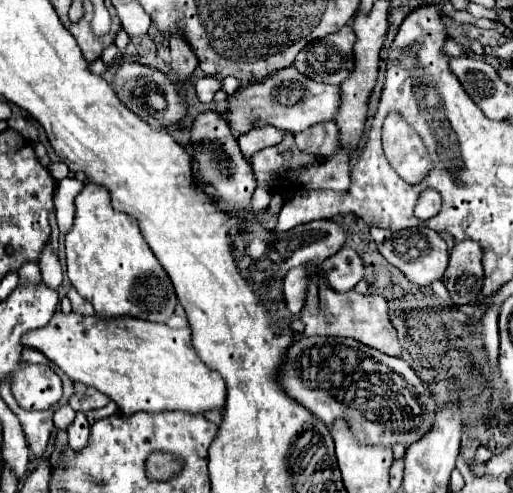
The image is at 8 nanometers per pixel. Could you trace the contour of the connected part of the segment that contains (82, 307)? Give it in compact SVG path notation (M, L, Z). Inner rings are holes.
M71 288L71 290L67 292L67 296L69 296L75 312L79 312L79 314L93 314L93 312L95 312L95 310L93 310L93 304L87 302L87 300L83 300L75 288Z

